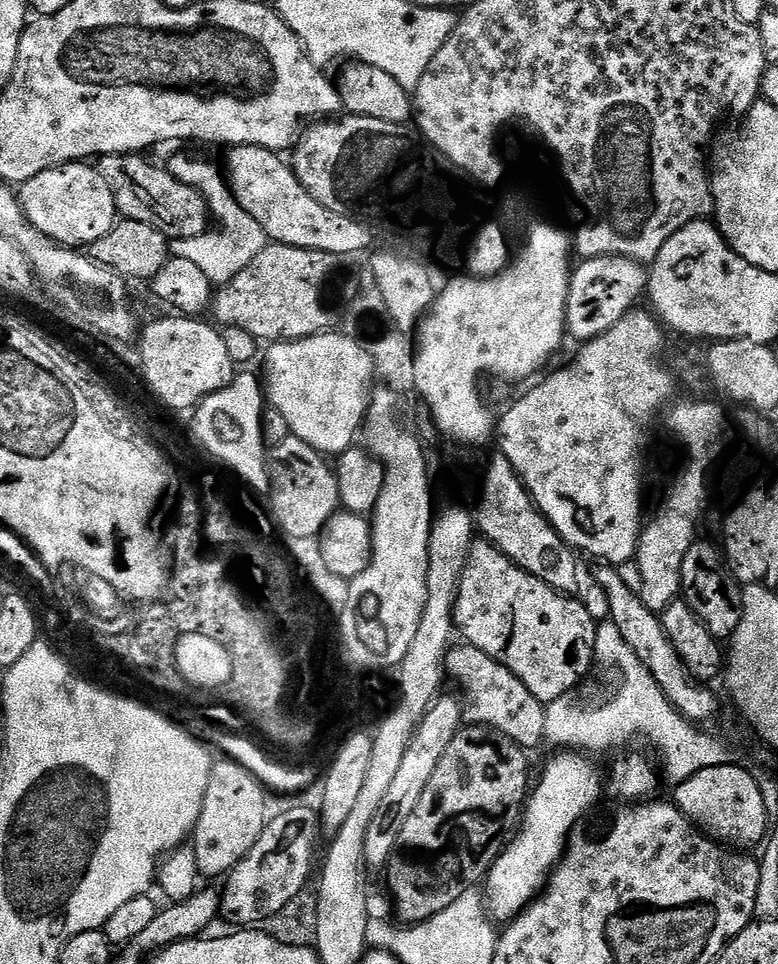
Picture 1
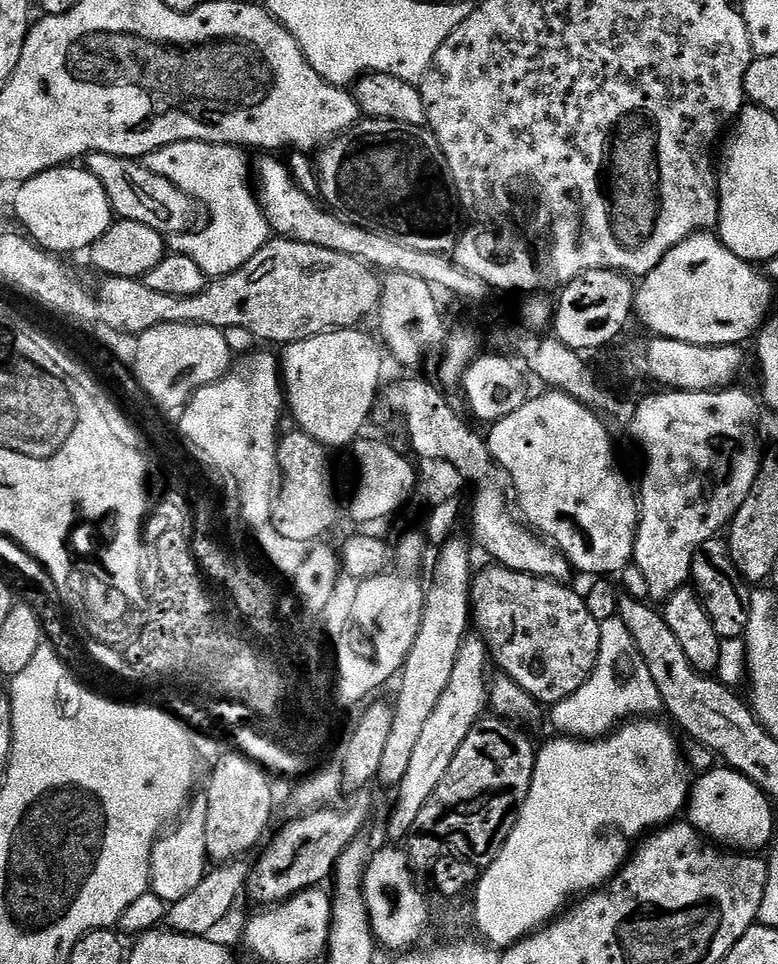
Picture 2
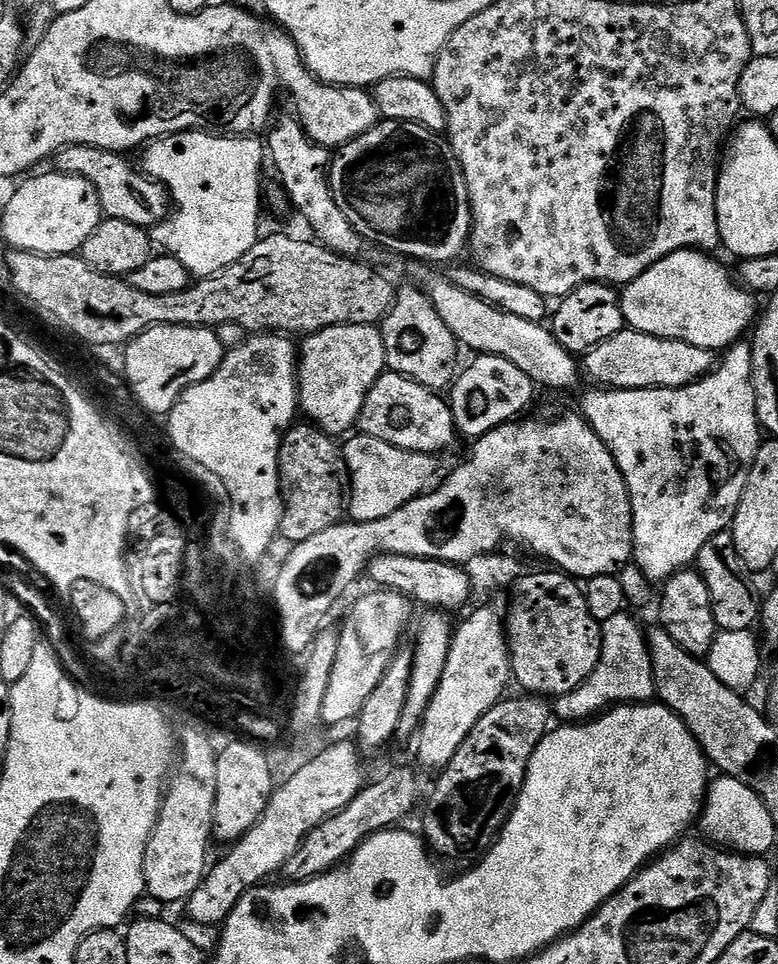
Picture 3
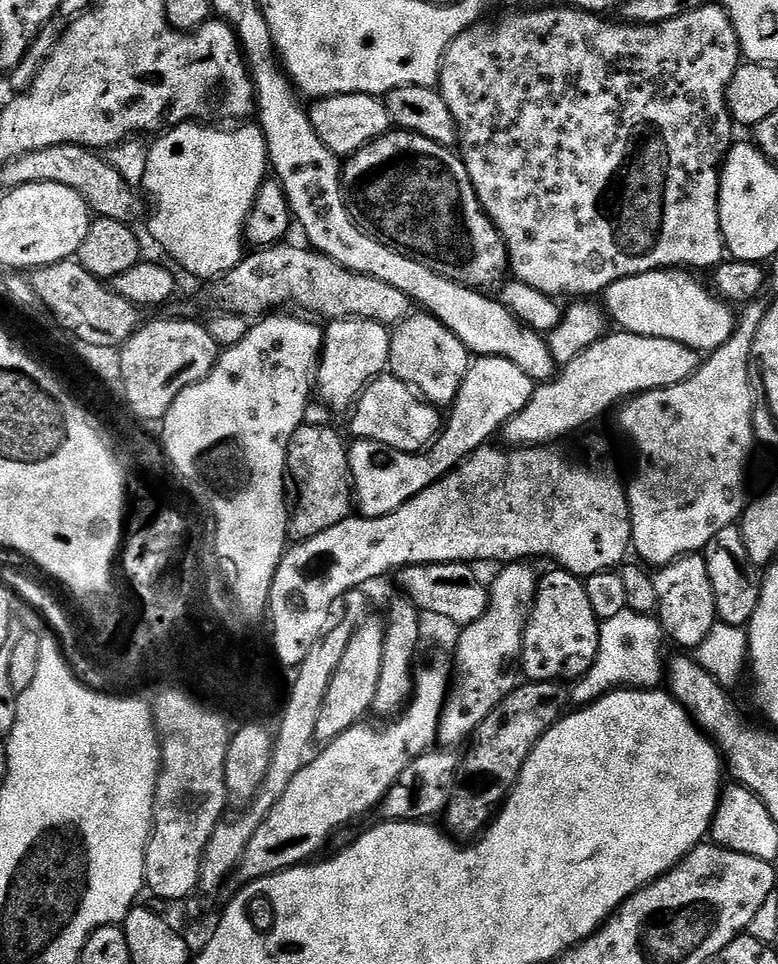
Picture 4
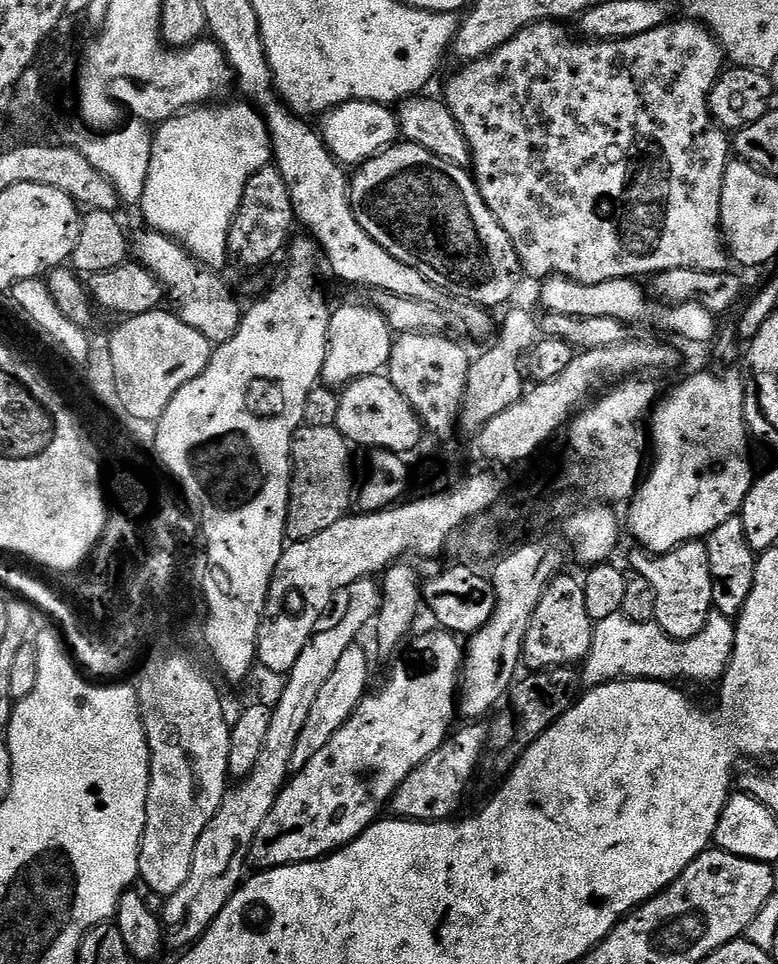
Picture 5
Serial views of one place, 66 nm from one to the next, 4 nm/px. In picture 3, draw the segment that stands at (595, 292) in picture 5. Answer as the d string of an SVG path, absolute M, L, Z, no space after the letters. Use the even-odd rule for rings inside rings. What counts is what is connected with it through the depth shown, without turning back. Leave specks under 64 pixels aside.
M684 248L623 285L619 298L625 325L633 332L690 342L690 346L699 348L731 348L753 327L758 316L757 297L734 282L733 273L727 272L716 258L703 250Z

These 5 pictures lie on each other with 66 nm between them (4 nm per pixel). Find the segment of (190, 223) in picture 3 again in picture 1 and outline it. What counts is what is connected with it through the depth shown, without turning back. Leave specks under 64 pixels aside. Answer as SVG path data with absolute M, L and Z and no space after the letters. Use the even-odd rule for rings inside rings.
M176 156L172 161L167 161L166 167L174 178L194 186L204 195L211 219L214 221L214 227L203 232L198 238L175 241L175 255L190 258L190 262L194 262L194 266L198 266L198 270L202 270L212 280L213 285L223 286L230 283L268 247L270 241L264 228L237 202L221 165L219 168L218 165L211 164L208 160L199 160L196 156Z

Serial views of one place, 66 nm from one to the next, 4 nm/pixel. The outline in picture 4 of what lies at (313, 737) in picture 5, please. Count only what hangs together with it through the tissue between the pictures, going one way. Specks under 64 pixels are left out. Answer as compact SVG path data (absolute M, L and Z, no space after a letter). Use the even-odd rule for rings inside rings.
M380 622L361 624L350 638L350 646L346 646L346 654L342 654L342 662L338 662L334 678L330 678L330 690L326 690L326 700L322 702L322 712L318 714L317 741L327 742L338 738L338 734L361 723L367 717L364 715L369 715L374 690L378 690L378 674L382 670L383 641L384 624Z

